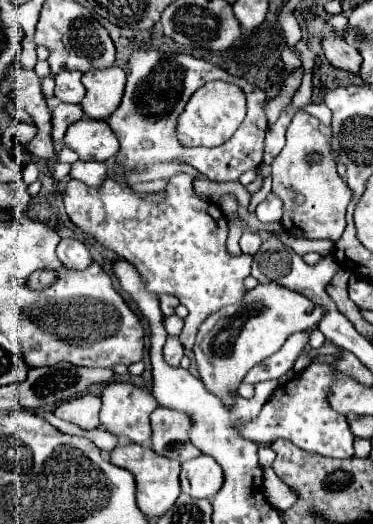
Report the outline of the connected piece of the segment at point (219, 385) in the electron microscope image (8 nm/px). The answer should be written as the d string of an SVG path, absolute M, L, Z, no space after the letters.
M276 282L260 284L254 290L248 290L242 302L214 312L200 326L194 344L194 364L200 380L204 380L204 386L208 386L208 390L212 390L212 394L216 394L224 406L232 408L244 374L264 358L278 352L290 334L314 328L322 314L324 310L320 310L308 298Z

